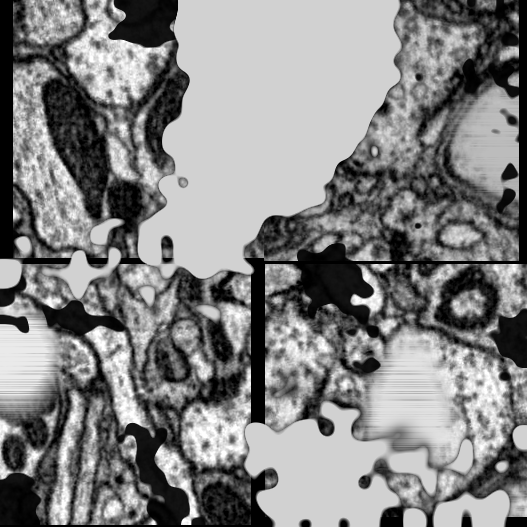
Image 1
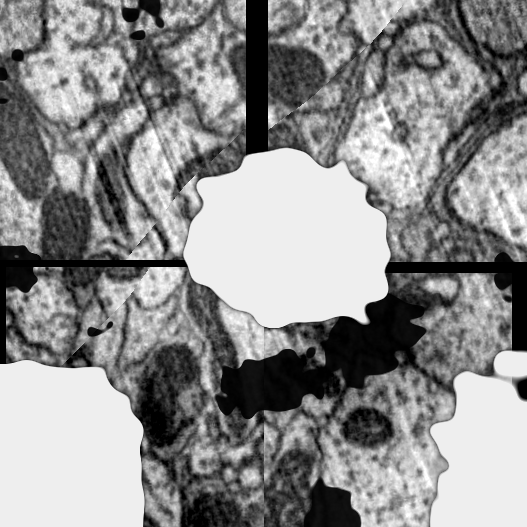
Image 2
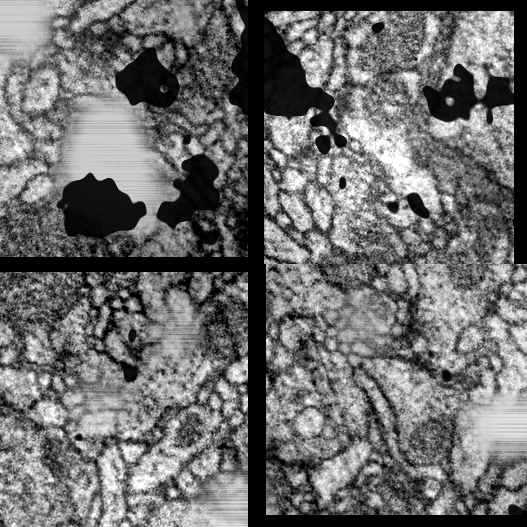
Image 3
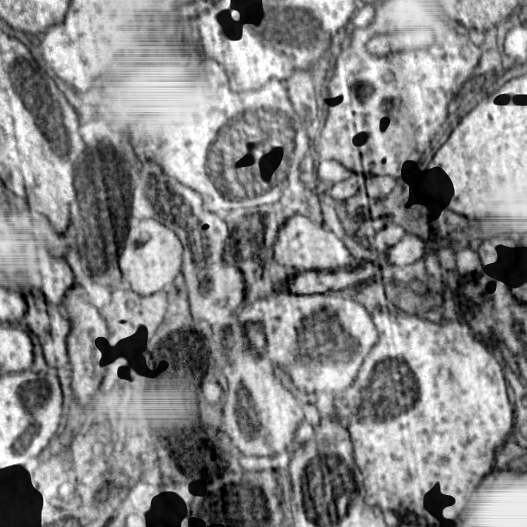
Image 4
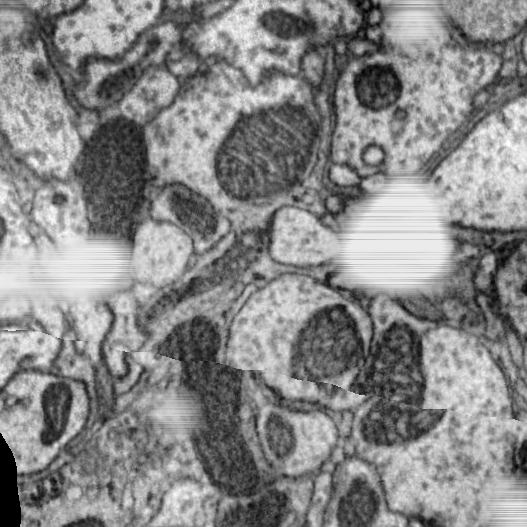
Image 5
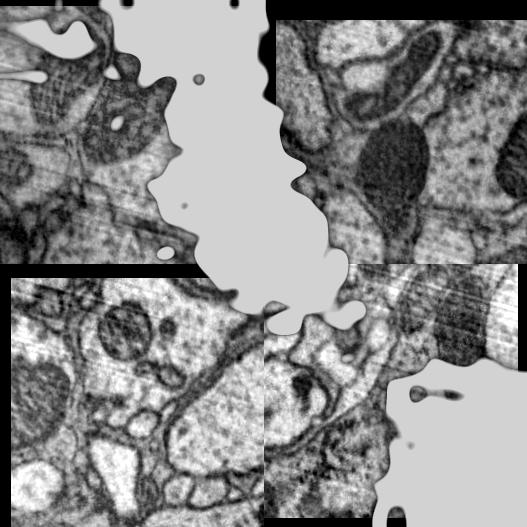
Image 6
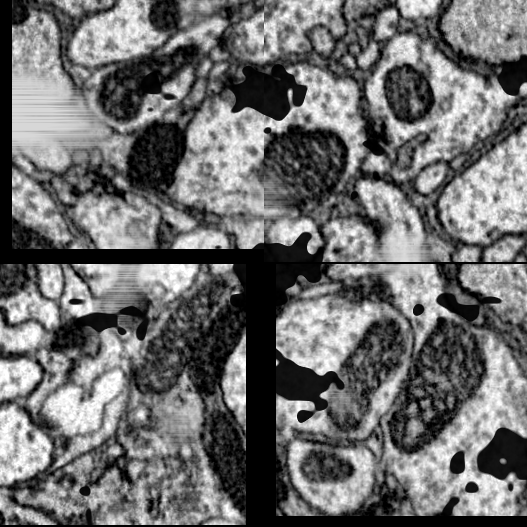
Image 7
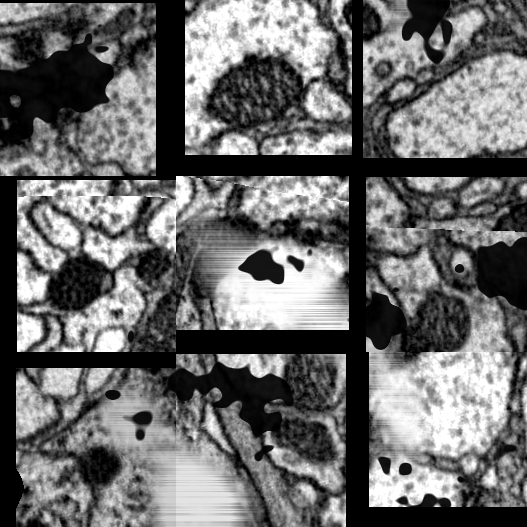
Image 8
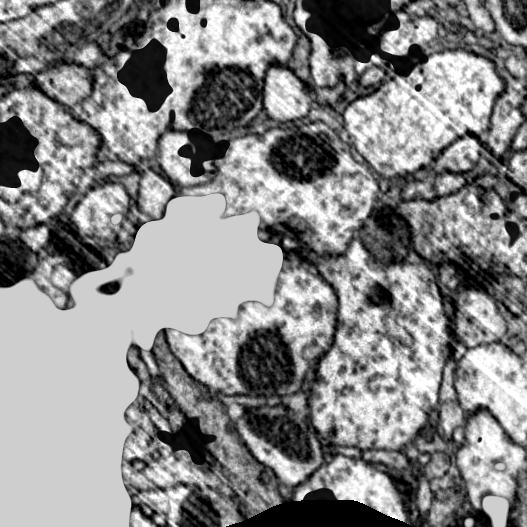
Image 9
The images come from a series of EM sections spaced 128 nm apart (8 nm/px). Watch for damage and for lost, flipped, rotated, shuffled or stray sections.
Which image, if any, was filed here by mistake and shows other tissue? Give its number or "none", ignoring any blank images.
3

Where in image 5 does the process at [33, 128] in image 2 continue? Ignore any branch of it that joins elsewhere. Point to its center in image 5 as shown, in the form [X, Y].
[25, 97]

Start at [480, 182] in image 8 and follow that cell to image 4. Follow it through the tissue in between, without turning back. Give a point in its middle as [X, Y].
[410, 249]

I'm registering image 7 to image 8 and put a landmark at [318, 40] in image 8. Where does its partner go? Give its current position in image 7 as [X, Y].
[361, 113]

